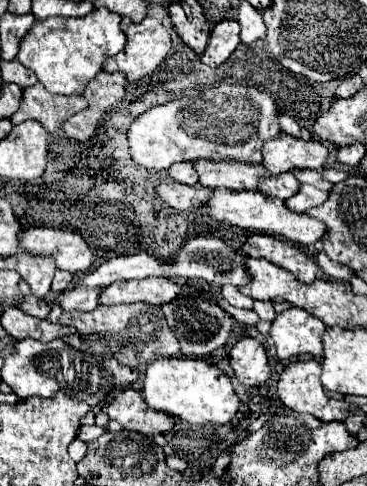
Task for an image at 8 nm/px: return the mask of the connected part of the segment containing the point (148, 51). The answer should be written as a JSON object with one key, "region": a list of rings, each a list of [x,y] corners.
{"region":[[[122,18],[122,32],[126,34],[126,46],[124,46],[124,50],[118,52],[116,56],[108,58],[102,68],[106,72],[124,72],[128,82],[138,82],[144,76],[148,76],[166,58],[166,54],[170,52],[170,46],[172,46],[170,34],[154,18],[144,18],[140,24],[134,24],[128,18]]]}

